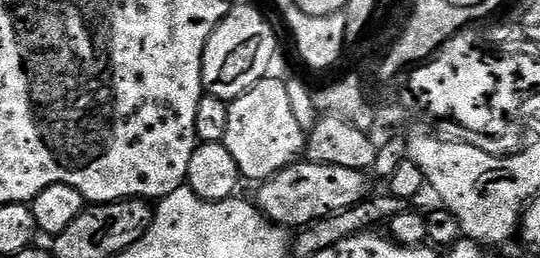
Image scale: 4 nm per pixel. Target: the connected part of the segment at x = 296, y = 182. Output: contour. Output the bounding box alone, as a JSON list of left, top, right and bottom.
[254,162,369,230]

